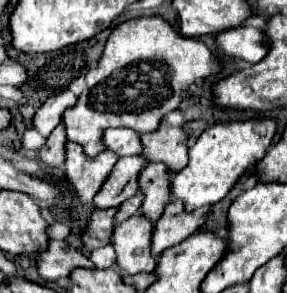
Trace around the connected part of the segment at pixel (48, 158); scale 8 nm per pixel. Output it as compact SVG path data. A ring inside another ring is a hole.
M60 126L46 138L46 144L38 152L38 160L44 162L48 168L58 168L64 162L64 144L66 136Z

